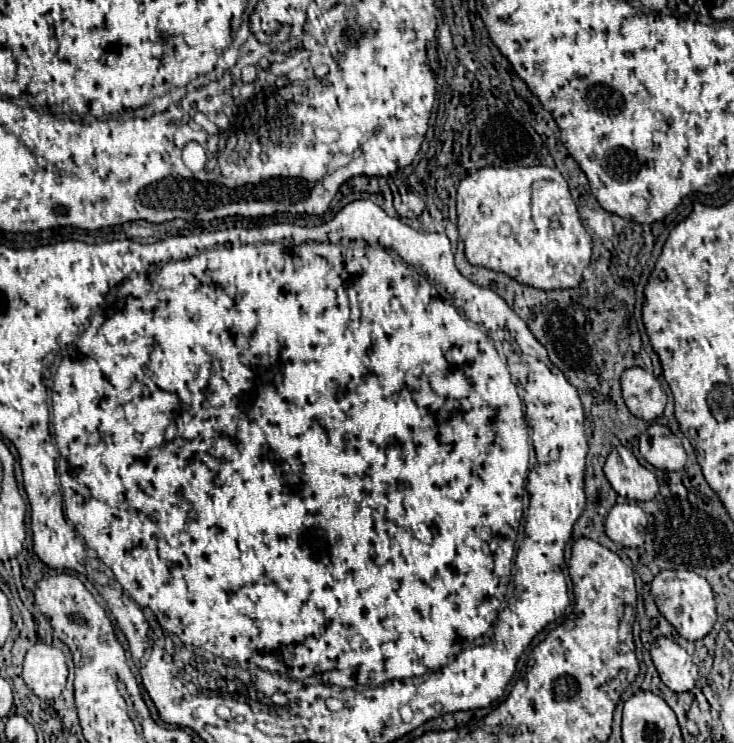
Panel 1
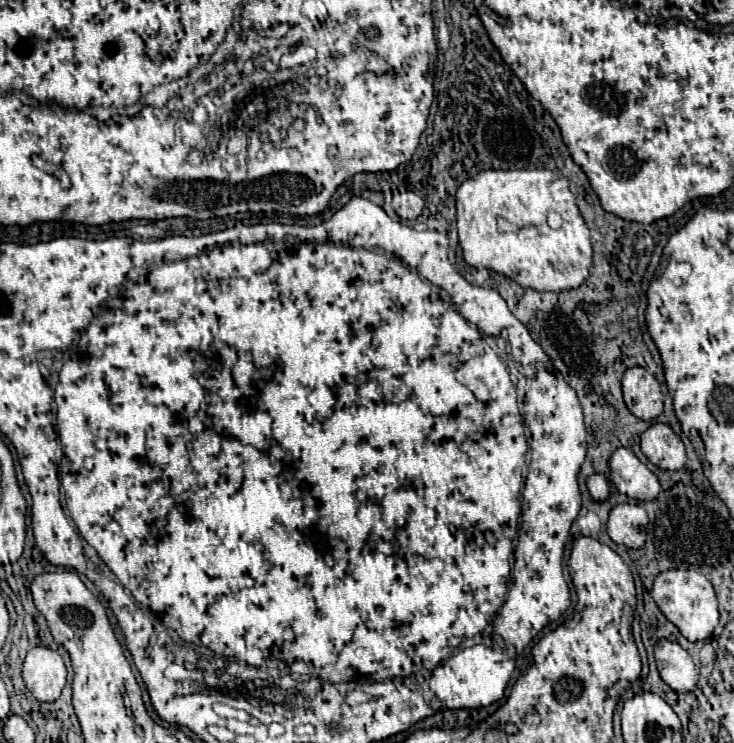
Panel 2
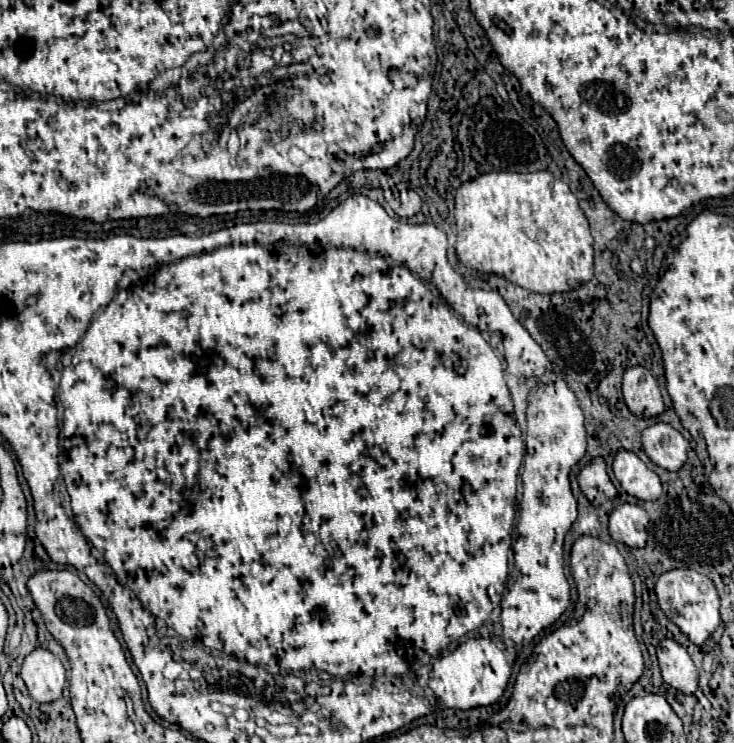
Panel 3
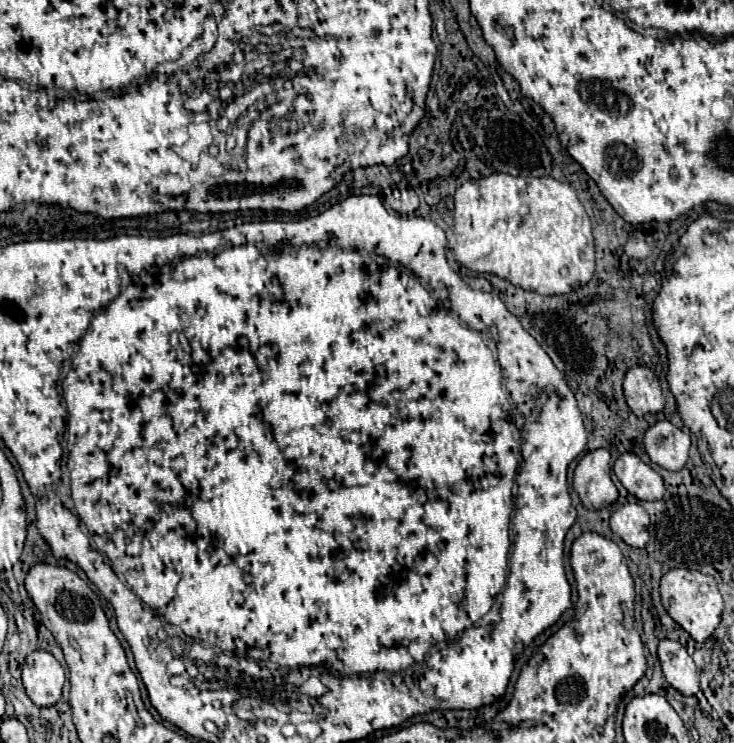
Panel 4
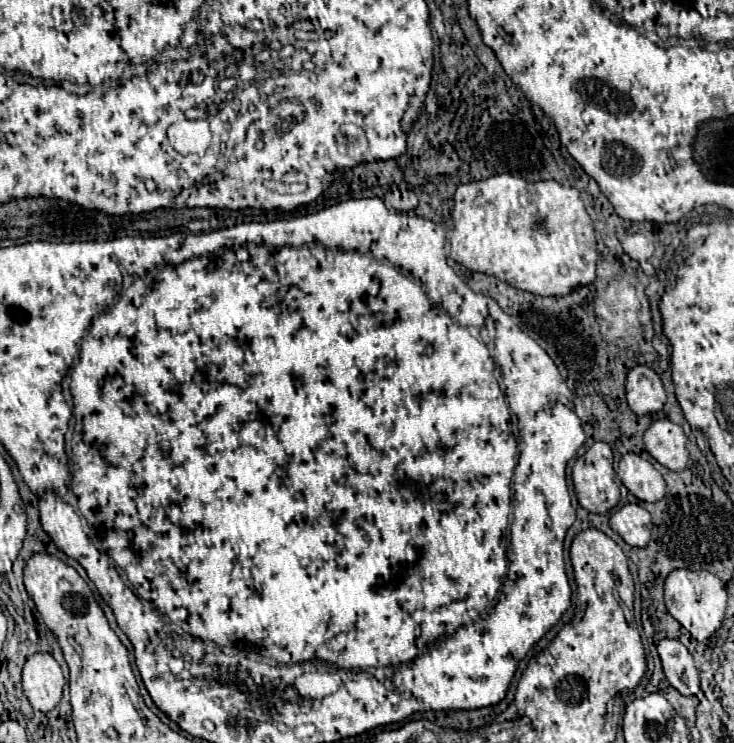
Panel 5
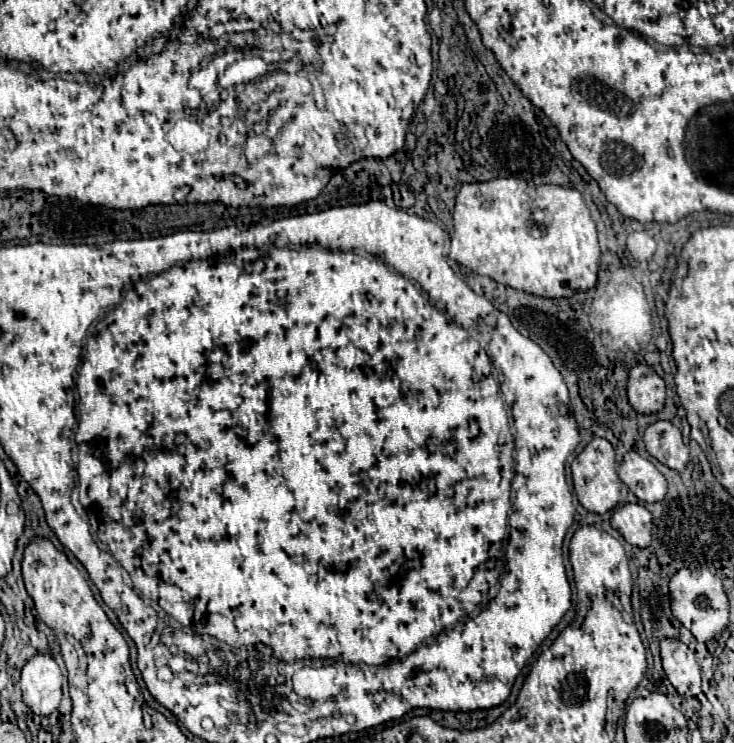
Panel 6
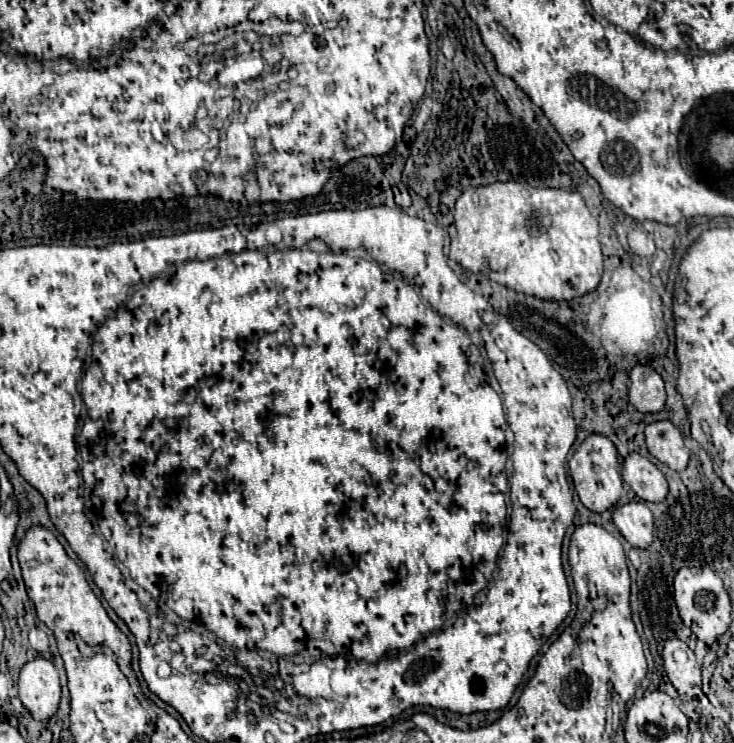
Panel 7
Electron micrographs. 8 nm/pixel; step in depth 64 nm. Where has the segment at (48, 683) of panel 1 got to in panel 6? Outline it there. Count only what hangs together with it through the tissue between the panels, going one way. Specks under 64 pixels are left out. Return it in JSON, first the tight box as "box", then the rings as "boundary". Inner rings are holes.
{"box":[20,654,62,714],"boundary":[[[36,654],[22,668],[20,688],[34,714],[52,714],[62,698],[62,672],[50,654]]]}

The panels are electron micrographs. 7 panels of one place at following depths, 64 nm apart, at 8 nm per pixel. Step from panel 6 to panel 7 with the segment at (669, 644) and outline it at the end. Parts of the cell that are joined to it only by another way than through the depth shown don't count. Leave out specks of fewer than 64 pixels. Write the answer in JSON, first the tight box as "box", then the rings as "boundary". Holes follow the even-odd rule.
{"box":[662,640,704,698],"boundary":[[[666,640],[662,650],[664,670],[678,690],[680,698],[704,698],[700,682],[700,666],[694,652],[682,640]]]}

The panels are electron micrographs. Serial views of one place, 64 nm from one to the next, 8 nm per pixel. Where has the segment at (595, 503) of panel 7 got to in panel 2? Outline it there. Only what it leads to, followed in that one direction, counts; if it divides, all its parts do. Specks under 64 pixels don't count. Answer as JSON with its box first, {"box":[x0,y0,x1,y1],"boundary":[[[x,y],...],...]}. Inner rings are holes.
{"box":[588,476,608,502],"boundary":[[[592,476],[588,478],[588,490],[592,494],[594,500],[602,502],[608,498],[608,484],[606,484],[606,478],[604,476]]]}

